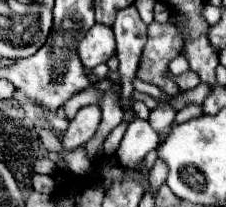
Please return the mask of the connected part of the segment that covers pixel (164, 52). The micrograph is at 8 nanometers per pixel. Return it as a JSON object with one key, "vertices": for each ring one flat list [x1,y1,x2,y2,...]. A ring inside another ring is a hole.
{"vertices":[[151,23,149,25,149,39,141,55,137,77,145,83,157,85,167,95,177,95,179,87,165,77,167,65,181,53,183,37,173,23]]}

